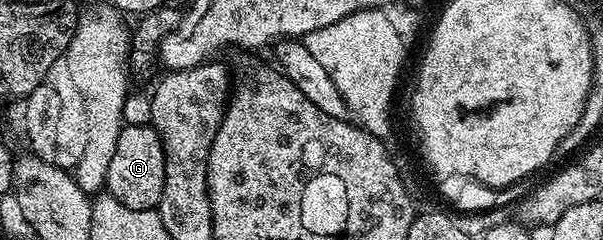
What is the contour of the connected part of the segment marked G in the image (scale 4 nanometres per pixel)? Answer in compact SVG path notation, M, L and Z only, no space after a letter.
M150 123L124 124L121 135L117 135L117 151L113 151L113 159L109 162L106 192L113 194L130 209L155 209L164 187L165 151L155 126Z

